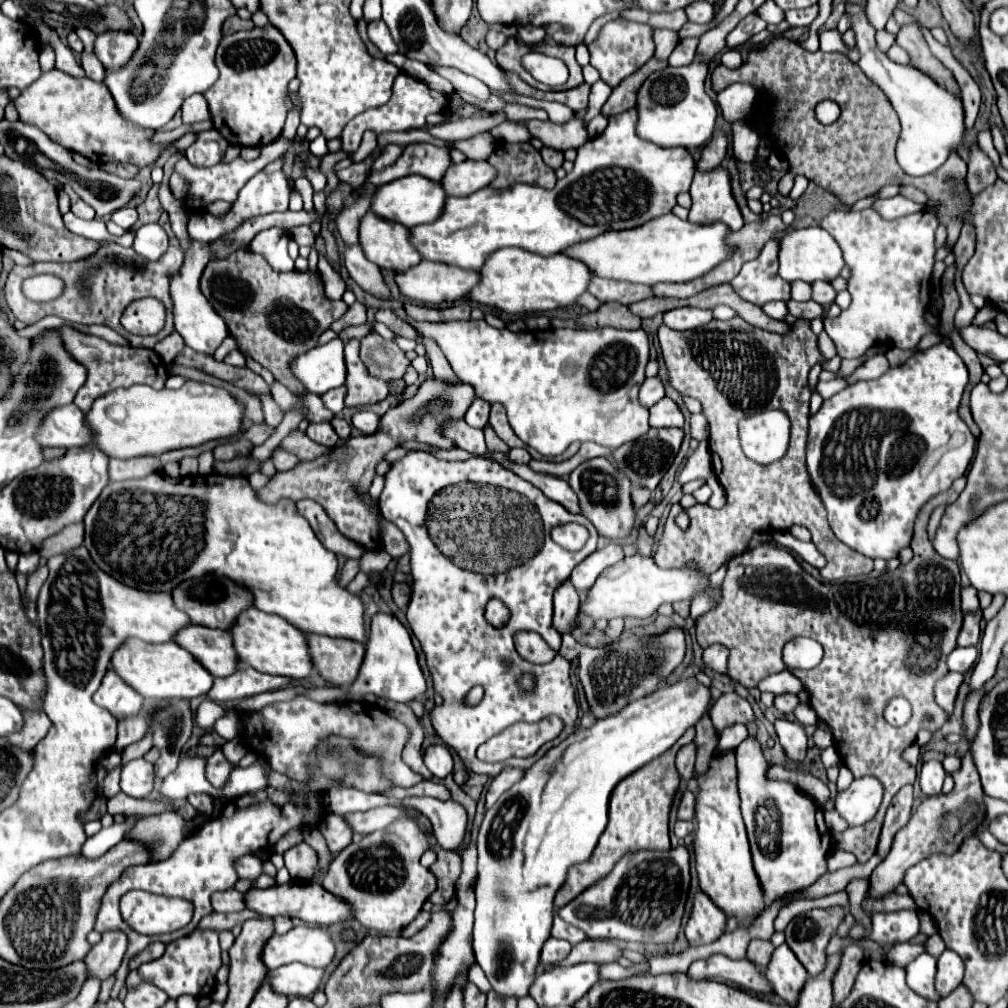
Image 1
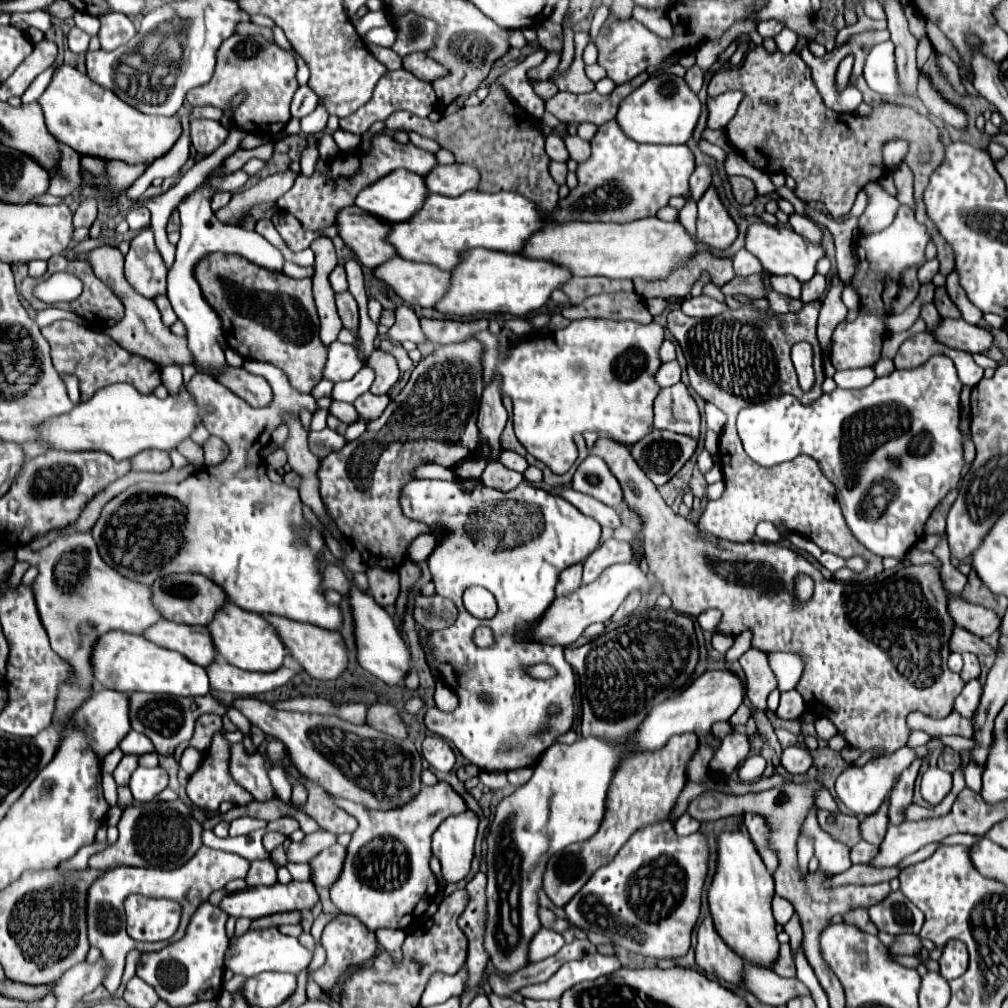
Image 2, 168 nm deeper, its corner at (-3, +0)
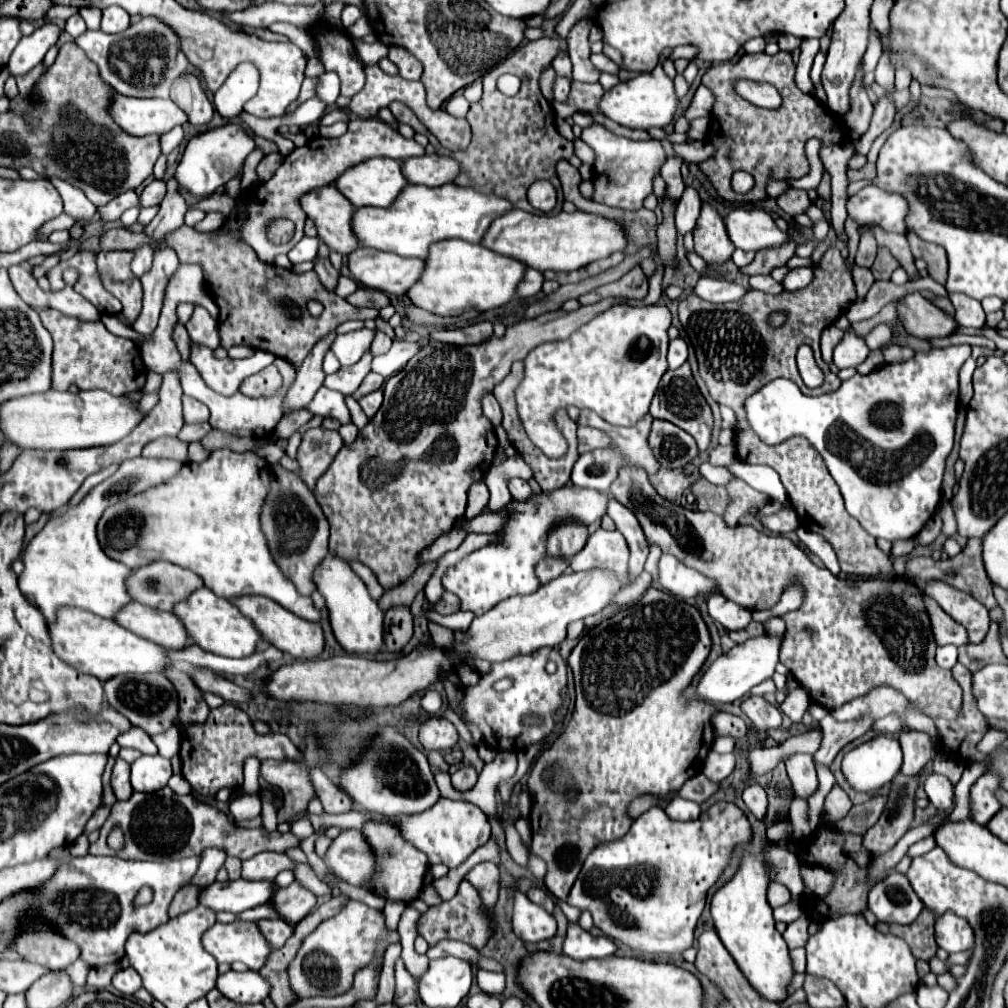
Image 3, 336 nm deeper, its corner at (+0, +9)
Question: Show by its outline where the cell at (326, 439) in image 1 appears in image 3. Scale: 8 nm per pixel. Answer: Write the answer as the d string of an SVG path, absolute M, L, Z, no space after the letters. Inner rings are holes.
M315 427L303 433L303 441L297 451L297 461L301 465L301 479L311 491L315 491L315 481L331 465L341 447L343 439L337 431Z

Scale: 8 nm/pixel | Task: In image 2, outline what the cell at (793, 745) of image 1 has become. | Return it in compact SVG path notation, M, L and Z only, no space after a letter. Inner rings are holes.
M788 746L782 752L782 766L788 774L806 774L808 768L812 766L812 758L808 754L806 748L798 748L798 746Z

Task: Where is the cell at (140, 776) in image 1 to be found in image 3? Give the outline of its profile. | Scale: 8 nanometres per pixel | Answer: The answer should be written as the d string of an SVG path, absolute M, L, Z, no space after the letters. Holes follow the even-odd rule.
M143 755L131 765L133 791L159 791L171 777L171 763L161 755Z

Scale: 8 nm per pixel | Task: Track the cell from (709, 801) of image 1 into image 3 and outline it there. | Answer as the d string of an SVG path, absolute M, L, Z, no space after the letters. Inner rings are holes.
M745 853L735 875L721 887L711 899L711 917L721 943L737 961L749 983L767 999L783 1001L787 997L787 985L793 977L789 949L781 933L775 929L771 905L767 903L769 875L761 859Z

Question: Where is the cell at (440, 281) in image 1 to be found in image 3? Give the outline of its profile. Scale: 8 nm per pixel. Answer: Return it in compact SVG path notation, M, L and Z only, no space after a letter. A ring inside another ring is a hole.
M359 247L359 251L349 255L349 269L353 277L369 289L407 295L407 291L421 279L425 263L417 257L401 257L397 253Z

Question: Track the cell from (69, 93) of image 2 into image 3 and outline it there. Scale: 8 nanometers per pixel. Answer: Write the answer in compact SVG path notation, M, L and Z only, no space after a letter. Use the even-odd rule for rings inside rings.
M115 93L107 113L127 135L133 137L159 137L173 127L187 123L187 115L171 99L133 99Z

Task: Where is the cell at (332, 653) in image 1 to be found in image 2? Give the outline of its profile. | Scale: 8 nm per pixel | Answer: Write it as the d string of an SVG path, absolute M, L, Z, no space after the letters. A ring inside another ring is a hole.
M262 616L270 626L274 626L274 630L278 632L278 638L282 642L286 642L286 650L290 652L290 656L312 676L318 680L334 680L338 678L348 664L348 656L346 656L346 646L342 642L342 636L334 630L322 630L318 626L310 626L310 624L302 624L296 620L286 620L284 616Z

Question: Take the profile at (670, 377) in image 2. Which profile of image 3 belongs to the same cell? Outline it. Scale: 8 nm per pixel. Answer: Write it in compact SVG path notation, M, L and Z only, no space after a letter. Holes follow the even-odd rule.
M677 337L677 339L673 339L669 343L667 361L669 361L669 369L677 369L687 361L687 345L685 345L685 341L681 337Z

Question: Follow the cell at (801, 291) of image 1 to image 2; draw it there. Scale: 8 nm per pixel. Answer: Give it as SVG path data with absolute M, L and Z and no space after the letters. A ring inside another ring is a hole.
M772 276L770 284L780 294L786 294L790 298L800 298L802 284L800 284L800 280L794 280L794 276Z

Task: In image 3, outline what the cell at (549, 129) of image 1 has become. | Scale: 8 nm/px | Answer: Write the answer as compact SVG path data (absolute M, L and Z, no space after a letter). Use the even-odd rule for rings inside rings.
M575 139L575 155L583 161L583 163L593 163L593 151L589 145L585 145L581 139Z

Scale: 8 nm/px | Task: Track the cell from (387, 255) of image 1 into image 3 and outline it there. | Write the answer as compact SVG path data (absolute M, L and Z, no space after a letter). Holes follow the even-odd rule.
M335 185L321 187L303 197L303 211L315 221L319 239L341 255L349 255L359 247L359 239L353 233L353 217L357 213L355 205L347 201L345 195L337 191Z

